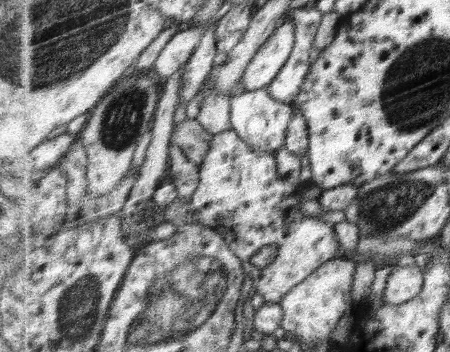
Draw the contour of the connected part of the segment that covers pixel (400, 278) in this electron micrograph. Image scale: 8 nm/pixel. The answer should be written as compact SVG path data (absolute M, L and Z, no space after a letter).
M417 264L396 267L387 282L384 300L387 304L401 305L415 299L425 285L425 272Z

